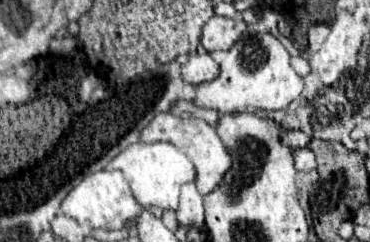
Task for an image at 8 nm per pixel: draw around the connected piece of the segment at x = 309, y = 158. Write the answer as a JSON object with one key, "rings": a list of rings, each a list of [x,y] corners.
{"rings":[[[299,149],[297,153],[295,153],[295,167],[299,169],[299,171],[311,171],[311,169],[315,169],[317,167],[317,163],[315,163],[315,155],[313,155],[313,151],[311,149]]]}

